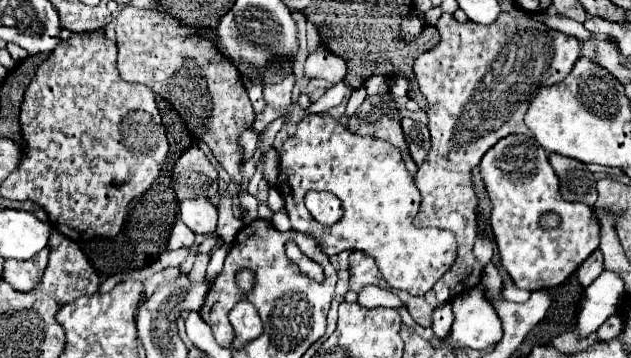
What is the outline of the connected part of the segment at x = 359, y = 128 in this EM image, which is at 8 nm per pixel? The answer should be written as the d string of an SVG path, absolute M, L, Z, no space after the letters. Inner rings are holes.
M386 91L384 95L366 97L366 101L360 105L360 109L350 117L348 129L358 135L372 135L372 137L384 139L384 141L392 143L394 147L398 147L410 175L414 175L418 167L408 153L406 139L404 139L402 127L400 127L398 109L388 101L392 101L390 91Z

